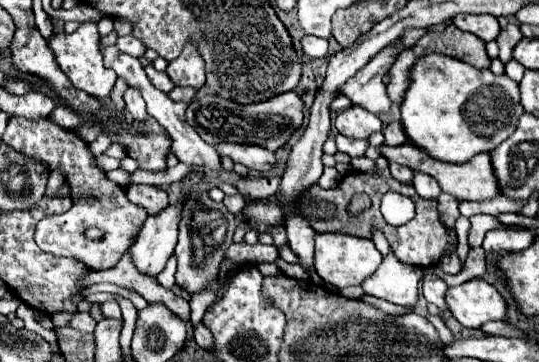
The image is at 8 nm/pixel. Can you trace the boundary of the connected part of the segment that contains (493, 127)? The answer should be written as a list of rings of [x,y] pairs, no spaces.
[[[429,54],[417,60],[411,70],[411,84],[401,104],[401,124],[413,144],[429,156],[463,164],[481,152],[491,152],[507,140],[523,114],[519,84],[507,74],[493,74],[457,58]]]

